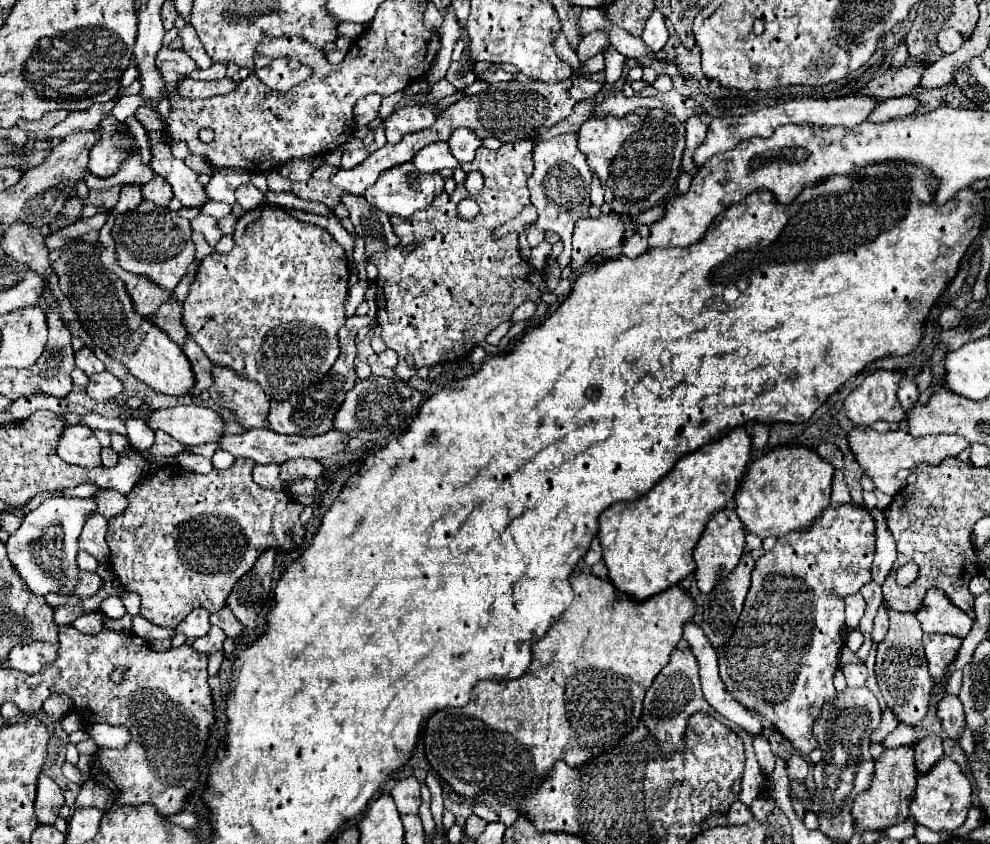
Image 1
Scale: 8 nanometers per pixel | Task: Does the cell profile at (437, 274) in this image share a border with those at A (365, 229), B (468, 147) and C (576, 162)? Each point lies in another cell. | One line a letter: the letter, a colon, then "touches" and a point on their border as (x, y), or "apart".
A: touches (394, 234)
B: touches (474, 155)
C: touches (531, 174)

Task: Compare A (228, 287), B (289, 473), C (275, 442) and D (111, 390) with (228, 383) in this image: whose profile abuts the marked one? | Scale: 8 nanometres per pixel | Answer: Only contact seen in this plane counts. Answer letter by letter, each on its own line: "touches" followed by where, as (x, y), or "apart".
A: touches (246, 378)
B: apart
C: touches (255, 428)
D: apart

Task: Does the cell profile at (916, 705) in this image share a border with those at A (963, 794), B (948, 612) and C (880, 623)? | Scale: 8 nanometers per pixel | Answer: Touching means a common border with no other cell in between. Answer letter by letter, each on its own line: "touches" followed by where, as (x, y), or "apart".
A: apart
B: touches (918, 622)
C: touches (887, 628)

